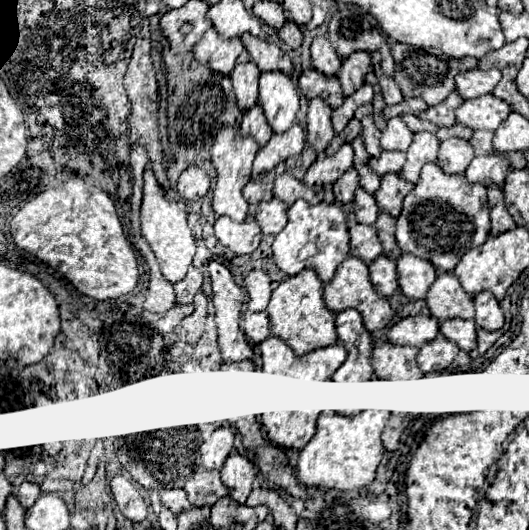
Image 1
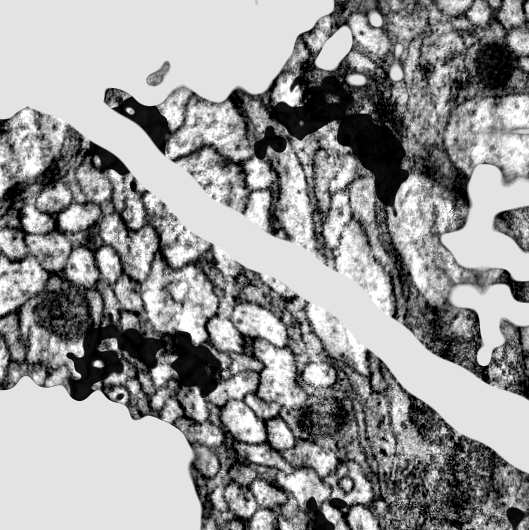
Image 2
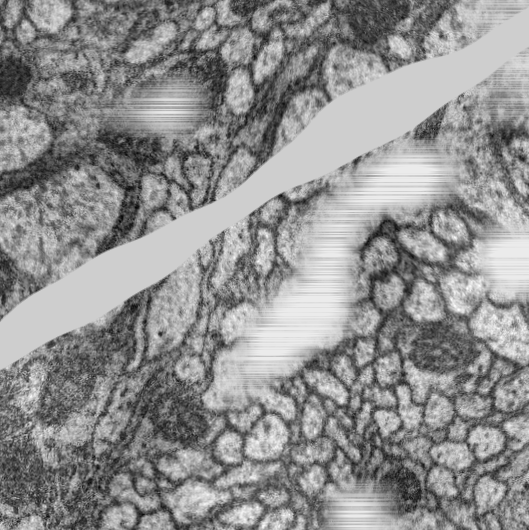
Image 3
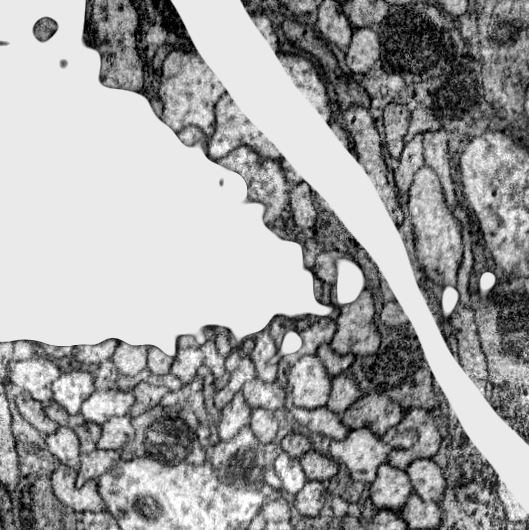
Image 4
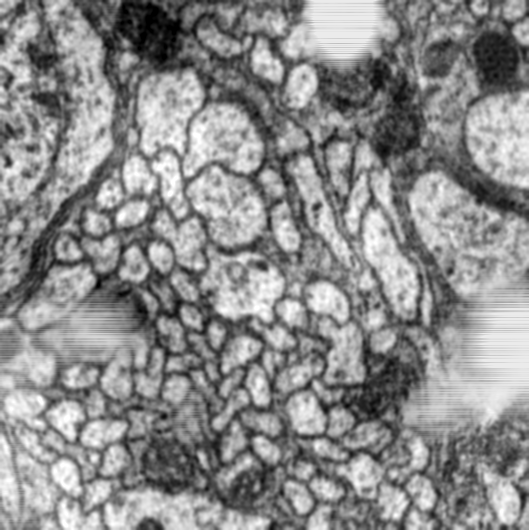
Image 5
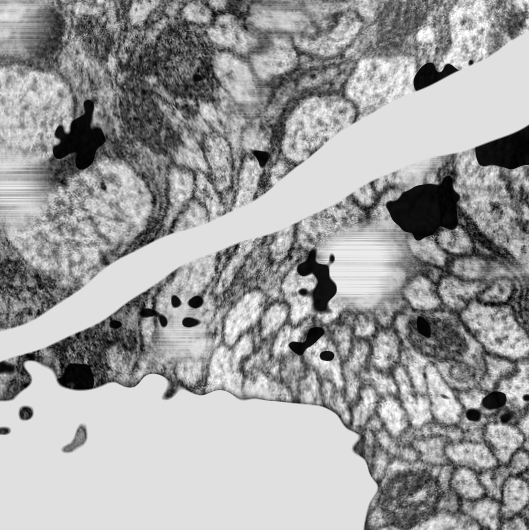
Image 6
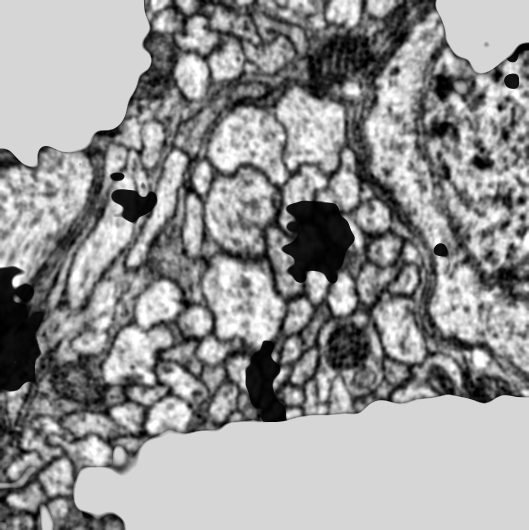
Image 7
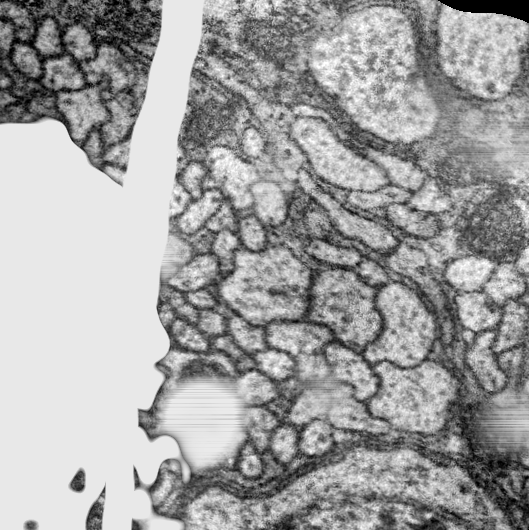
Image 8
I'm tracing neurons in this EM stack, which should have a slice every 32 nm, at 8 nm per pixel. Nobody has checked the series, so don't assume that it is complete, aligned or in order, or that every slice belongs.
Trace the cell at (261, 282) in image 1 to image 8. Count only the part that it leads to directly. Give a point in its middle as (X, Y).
(321, 251)

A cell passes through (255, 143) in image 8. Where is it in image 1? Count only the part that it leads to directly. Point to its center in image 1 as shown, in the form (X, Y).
(194, 183)

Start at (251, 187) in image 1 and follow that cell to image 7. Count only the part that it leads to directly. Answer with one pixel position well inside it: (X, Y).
(185, 355)

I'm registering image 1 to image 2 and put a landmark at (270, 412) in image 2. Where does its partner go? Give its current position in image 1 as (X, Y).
(248, 119)

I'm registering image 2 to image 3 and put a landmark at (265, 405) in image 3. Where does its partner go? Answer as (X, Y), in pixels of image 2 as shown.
(242, 393)

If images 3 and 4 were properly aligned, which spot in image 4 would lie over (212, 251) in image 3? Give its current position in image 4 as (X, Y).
(396, 182)

